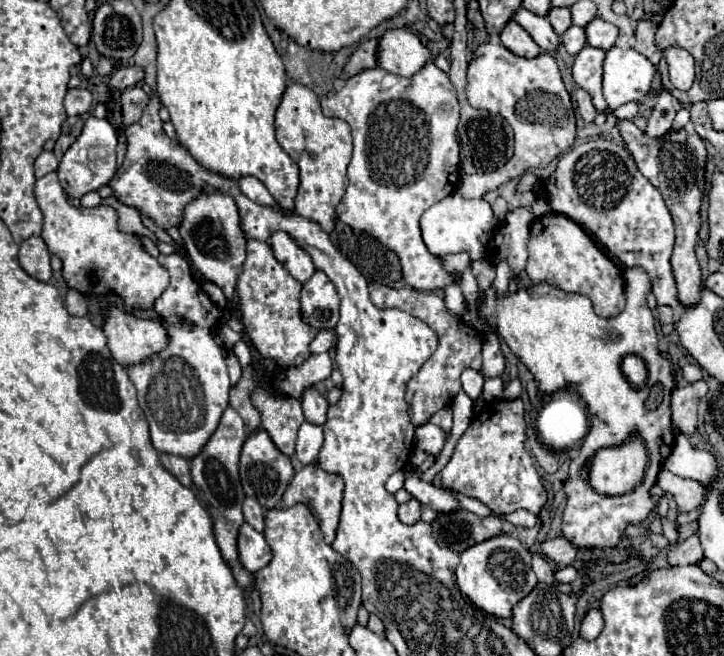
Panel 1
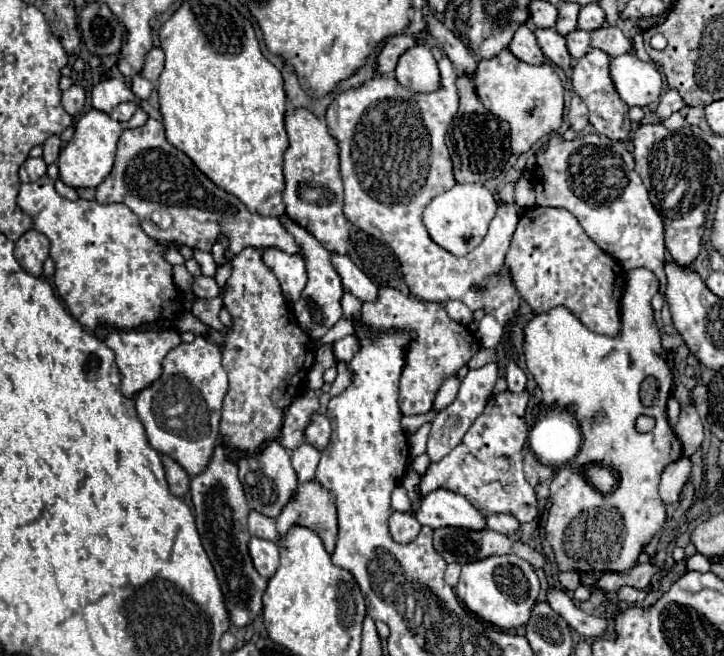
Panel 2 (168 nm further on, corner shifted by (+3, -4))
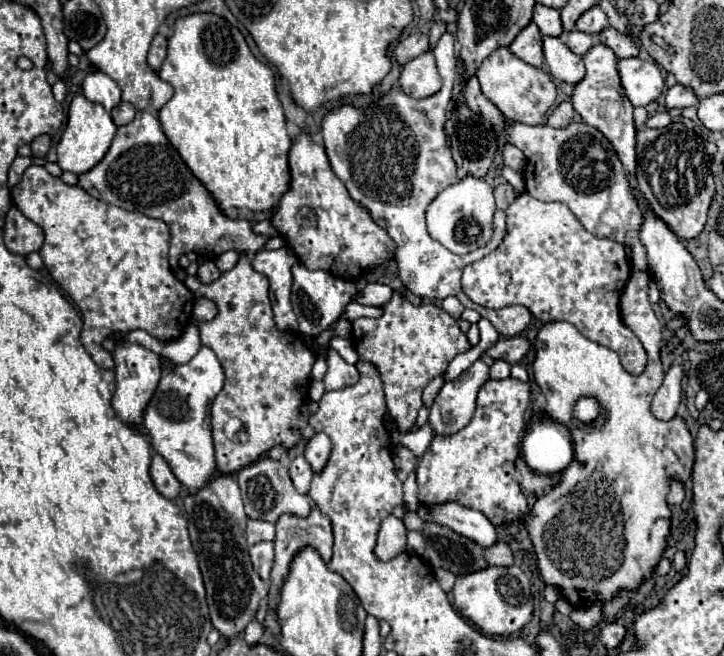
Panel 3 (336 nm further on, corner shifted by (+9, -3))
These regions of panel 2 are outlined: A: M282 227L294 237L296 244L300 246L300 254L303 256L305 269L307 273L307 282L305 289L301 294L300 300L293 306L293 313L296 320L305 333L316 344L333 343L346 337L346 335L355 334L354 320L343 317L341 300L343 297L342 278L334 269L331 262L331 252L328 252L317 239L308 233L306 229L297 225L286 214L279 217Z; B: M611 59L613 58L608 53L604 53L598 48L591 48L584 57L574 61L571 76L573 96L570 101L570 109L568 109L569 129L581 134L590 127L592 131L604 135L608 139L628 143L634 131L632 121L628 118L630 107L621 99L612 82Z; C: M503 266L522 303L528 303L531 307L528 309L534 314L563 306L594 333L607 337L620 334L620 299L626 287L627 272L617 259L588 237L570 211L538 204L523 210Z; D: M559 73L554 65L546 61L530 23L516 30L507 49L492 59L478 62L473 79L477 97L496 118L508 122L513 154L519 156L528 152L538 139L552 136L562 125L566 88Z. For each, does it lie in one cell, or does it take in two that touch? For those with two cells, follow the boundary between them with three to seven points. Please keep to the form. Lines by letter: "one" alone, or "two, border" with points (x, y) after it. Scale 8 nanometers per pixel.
A: two, border (342, 315), (329, 329), (316, 343)
B: two, border (573, 93), (585, 105), (590, 126)
C: one
D: two, border (507, 49), (521, 60), (530, 64), (540, 64), (546, 61)

